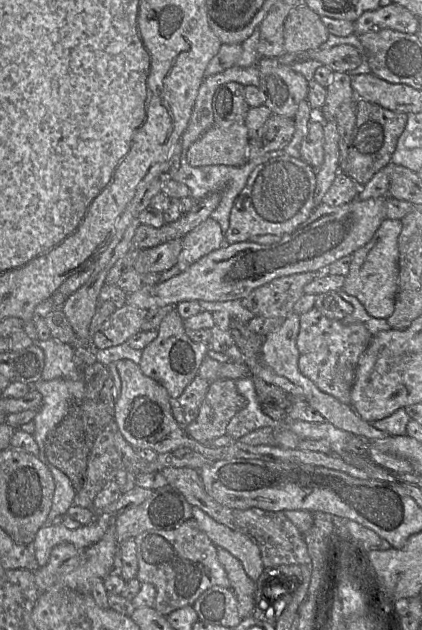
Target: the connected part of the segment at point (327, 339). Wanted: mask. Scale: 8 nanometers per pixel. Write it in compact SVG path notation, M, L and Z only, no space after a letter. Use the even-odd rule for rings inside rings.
M316 308L299 315L299 319L300 329L296 339L299 371L324 393L351 405L351 389L358 360L373 335L361 323L345 325L341 321L330 320Z

